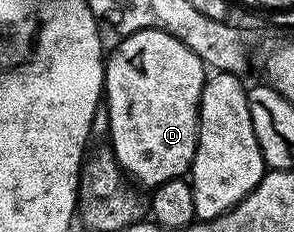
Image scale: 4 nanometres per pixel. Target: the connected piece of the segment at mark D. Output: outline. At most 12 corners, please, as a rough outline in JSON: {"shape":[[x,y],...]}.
{"shape":[[168,32],[104,62],[108,146],[139,187],[194,163],[208,70]]}

